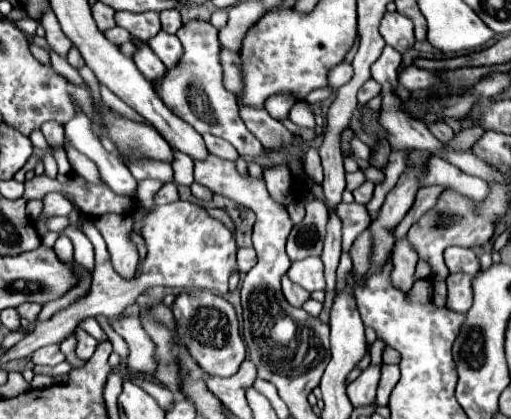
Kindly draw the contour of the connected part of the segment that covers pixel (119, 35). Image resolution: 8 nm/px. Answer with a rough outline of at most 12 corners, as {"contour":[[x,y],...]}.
{"contour":[[120,26],[104,32],[112,44],[132,42],[132,34]]}

